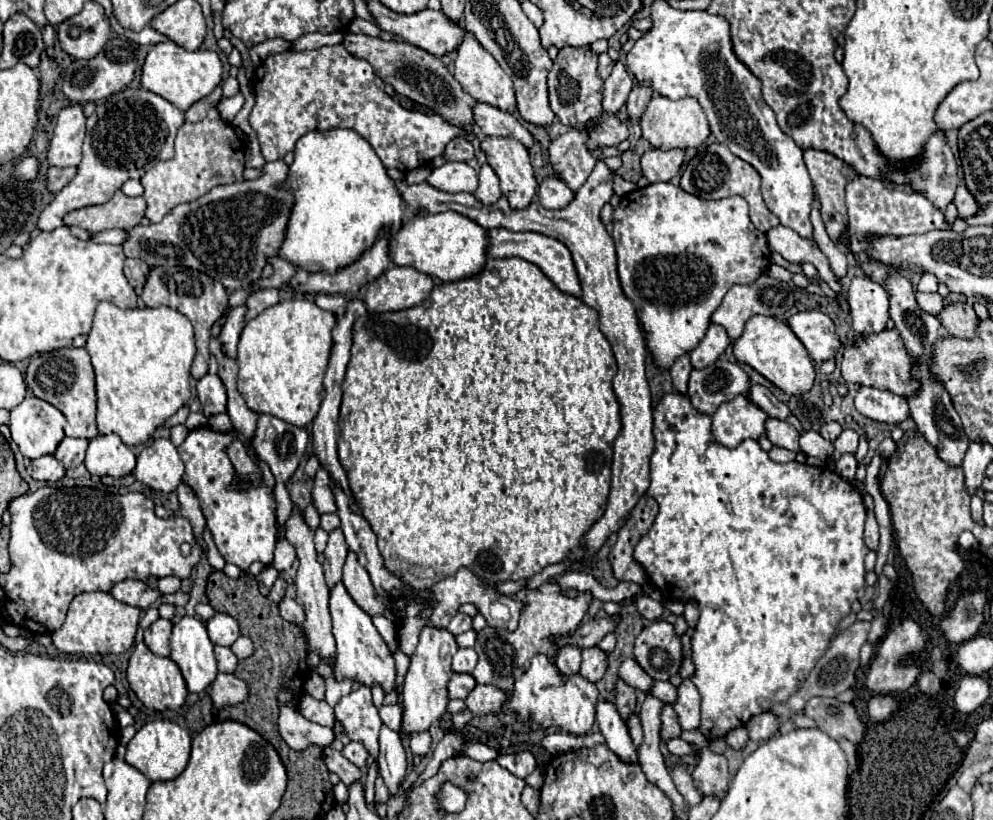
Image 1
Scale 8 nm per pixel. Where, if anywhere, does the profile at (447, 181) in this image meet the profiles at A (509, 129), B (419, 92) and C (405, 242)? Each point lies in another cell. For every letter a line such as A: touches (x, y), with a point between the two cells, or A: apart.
A: apart
B: apart
C: apart

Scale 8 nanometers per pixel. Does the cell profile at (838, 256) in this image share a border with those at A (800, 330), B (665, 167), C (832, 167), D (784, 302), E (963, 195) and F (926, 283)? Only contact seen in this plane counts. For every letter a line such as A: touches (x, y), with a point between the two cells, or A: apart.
A: apart
B: apart
C: touches (823, 221)
D: apart
E: apart
F: apart

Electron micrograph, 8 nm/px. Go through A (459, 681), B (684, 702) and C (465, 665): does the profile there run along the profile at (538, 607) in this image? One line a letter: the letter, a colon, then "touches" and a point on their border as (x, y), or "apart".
A: touches (474, 678)
B: apart
C: touches (477, 658)

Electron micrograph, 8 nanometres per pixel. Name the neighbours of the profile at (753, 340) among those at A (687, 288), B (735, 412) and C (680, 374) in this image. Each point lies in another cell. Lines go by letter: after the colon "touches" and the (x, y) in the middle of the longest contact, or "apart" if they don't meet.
A: apart
B: apart
C: apart

